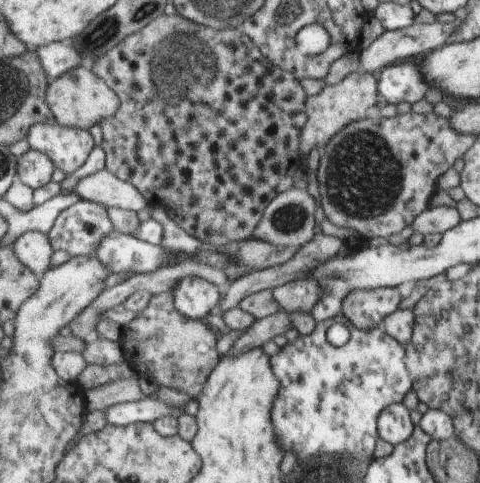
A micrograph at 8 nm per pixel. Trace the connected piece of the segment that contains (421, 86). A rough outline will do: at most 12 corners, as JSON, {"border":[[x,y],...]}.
{"border":[[411,61],[387,66],[378,77],[385,103],[415,103],[430,85]]}

